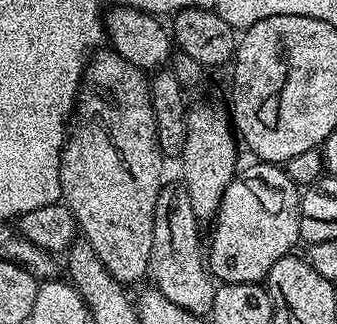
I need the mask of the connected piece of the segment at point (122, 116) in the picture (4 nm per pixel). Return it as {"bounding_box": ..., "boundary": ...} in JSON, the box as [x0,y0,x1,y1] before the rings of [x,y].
{"bounding_box":[60,52,164,284],"boundary":[[[98,52],[91,57],[82,76],[72,125],[60,156],[61,201],[78,222],[81,237],[100,256],[100,264],[117,282],[129,284],[147,277],[152,256],[152,228],[156,212],[156,196],[164,185],[164,155],[156,136],[156,120],[152,112],[150,84],[140,68],[128,64],[113,52]]]}

